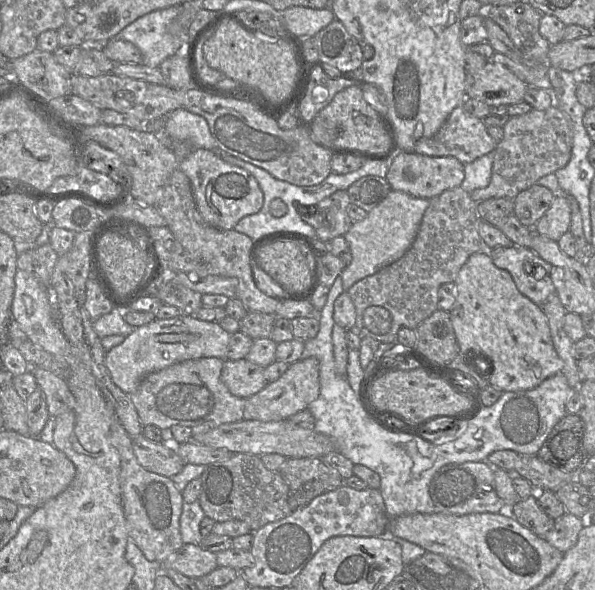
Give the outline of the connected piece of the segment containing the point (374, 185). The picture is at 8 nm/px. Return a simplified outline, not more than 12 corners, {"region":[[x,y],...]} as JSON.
{"region":[[368,175],[354,182],[350,202],[366,212],[391,191],[386,178]]}

